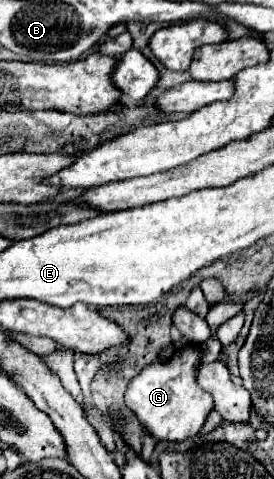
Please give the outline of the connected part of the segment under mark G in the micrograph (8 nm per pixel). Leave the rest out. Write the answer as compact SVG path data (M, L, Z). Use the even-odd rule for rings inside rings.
M184 344L180 350L172 354L170 360L154 362L146 366L128 384L124 400L156 440L176 442L198 434L208 414L214 410L214 398L202 388L198 388L198 382L196 382L202 354L204 352L200 344Z

